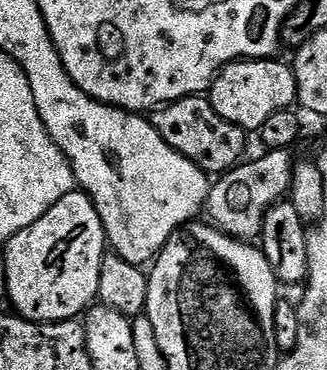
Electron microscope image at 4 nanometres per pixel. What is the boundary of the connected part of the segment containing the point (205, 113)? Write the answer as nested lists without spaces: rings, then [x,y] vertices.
[[[206,96],[186,97],[160,105],[149,117],[153,128],[181,155],[185,155],[197,168],[208,175],[230,173],[244,160],[248,134],[229,119],[221,119]]]

